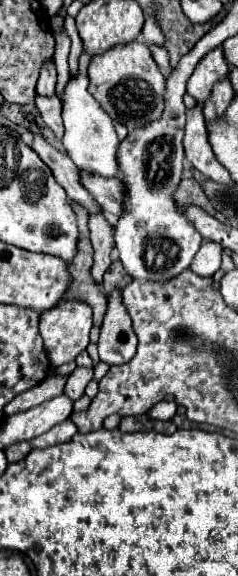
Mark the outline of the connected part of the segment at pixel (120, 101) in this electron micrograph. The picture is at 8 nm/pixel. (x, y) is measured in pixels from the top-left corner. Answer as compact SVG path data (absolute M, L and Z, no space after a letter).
M139 41L115 45L89 61L89 93L113 121L123 123L129 131L159 119L163 111L163 79L149 47Z

